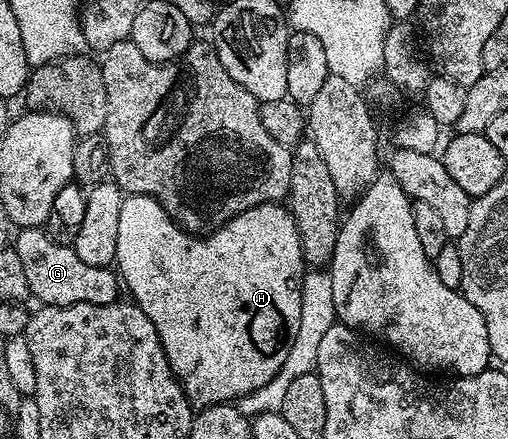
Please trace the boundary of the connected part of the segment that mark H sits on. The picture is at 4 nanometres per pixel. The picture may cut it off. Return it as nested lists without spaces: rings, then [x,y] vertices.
[[[125,195],[122,201],[122,214],[118,216],[118,253],[116,254],[116,262],[114,264],[115,270],[118,272],[119,278],[122,280],[123,286],[126,291],[129,291],[131,302],[135,303],[137,307],[142,309],[142,313],[146,313],[146,317],[150,317],[150,321],[154,325],[154,329],[158,333],[158,337],[162,341],[162,349],[166,353],[166,361],[170,365],[170,369],[176,378],[180,381],[180,386],[184,389],[184,396],[188,398],[189,403],[193,408],[203,409],[211,407],[214,403],[226,403],[241,399],[246,393],[250,393],[254,389],[262,389],[262,385],[266,385],[266,381],[270,381],[270,377],[274,377],[274,373],[278,373],[278,369],[282,369],[282,361],[286,361],[286,353],[290,353],[290,345],[294,345],[294,337],[298,337],[298,321],[302,321],[302,281],[304,280],[304,272],[306,264],[304,262],[304,254],[300,248],[300,238],[298,237],[298,229],[296,222],[292,216],[292,212],[288,210],[287,206],[280,203],[263,203],[257,207],[246,209],[242,213],[238,213],[231,221],[225,223],[224,226],[216,228],[215,231],[203,236],[193,237],[177,225],[172,218],[165,213],[162,205],[154,197],[149,195]]]

